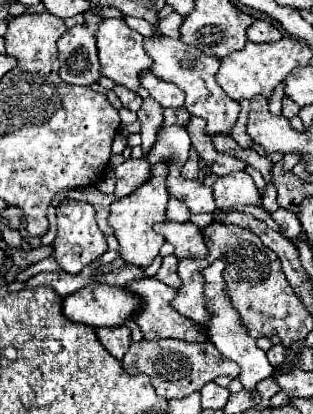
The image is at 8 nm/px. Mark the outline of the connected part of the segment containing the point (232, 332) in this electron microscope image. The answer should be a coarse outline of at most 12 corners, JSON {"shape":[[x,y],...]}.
{"shape":[[216,259],[202,269],[210,343],[254,391],[274,367],[248,335]]}

